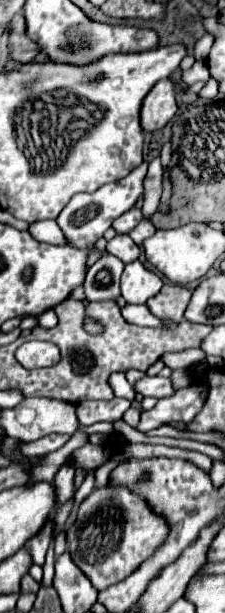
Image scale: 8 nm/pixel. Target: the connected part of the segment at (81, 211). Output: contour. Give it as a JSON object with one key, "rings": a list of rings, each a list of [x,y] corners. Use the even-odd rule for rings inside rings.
{"rings":[[[141,163],[127,177],[107,183],[101,189],[97,189],[95,193],[77,193],[75,197],[71,197],[69,205],[57,217],[57,223],[63,229],[69,245],[87,247],[91,243],[97,243],[97,239],[111,227],[113,219],[123,215],[127,209],[131,209],[135,205],[135,201],[141,197],[145,173],[147,173],[147,163]]]}

